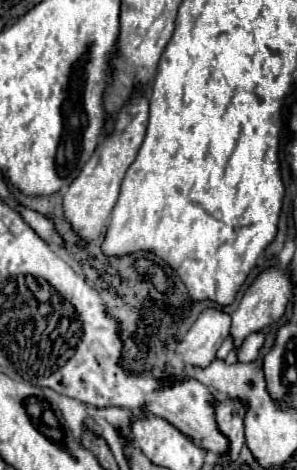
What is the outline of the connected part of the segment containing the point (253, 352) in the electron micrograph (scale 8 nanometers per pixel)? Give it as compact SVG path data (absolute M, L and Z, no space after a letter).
M256 331L256 333L250 333L242 345L238 347L238 363L250 363L250 361L256 361L262 353L262 347L266 343L266 335L262 331Z

